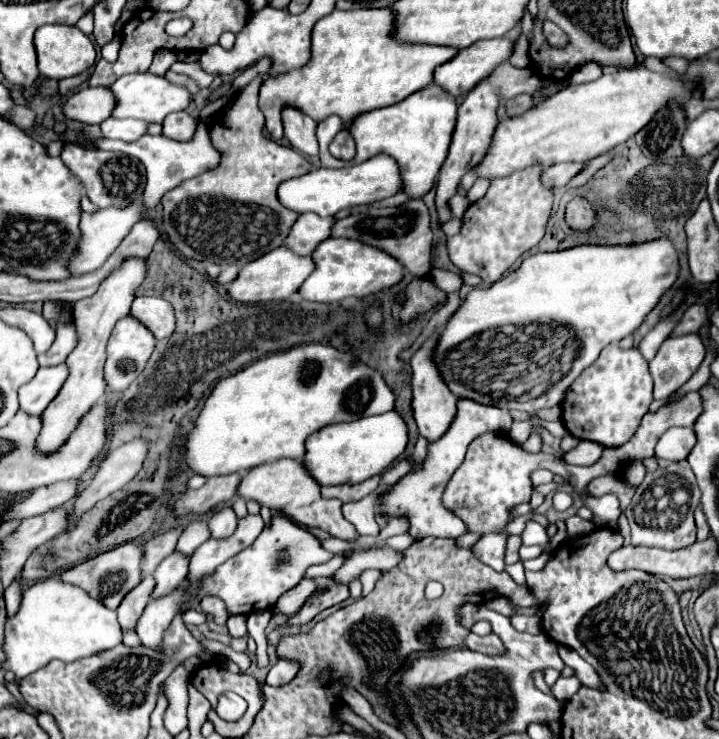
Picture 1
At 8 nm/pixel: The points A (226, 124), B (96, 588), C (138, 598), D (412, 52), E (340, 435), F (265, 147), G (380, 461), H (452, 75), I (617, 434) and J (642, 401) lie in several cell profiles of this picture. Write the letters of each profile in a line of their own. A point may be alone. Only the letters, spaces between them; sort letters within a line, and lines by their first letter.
A F
B
C
D
E G
H
I J

